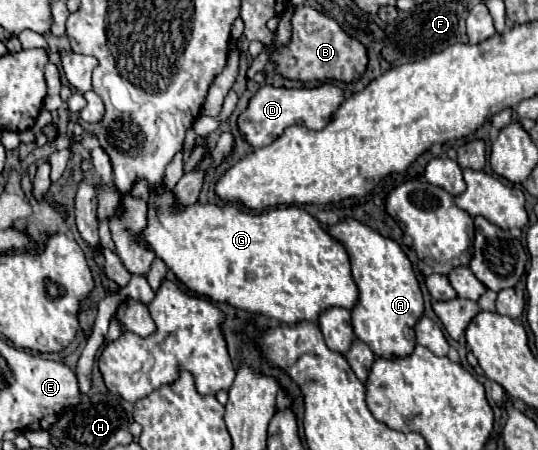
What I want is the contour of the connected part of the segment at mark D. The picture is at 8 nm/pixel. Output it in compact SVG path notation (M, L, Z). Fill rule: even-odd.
M262 85L250 99L248 107L238 117L238 129L242 137L252 147L266 147L270 145L282 131L290 125L304 125L308 129L322 129L330 115L340 107L344 95L342 89L336 85L320 85L314 89L286 89L286 87L272 87Z

